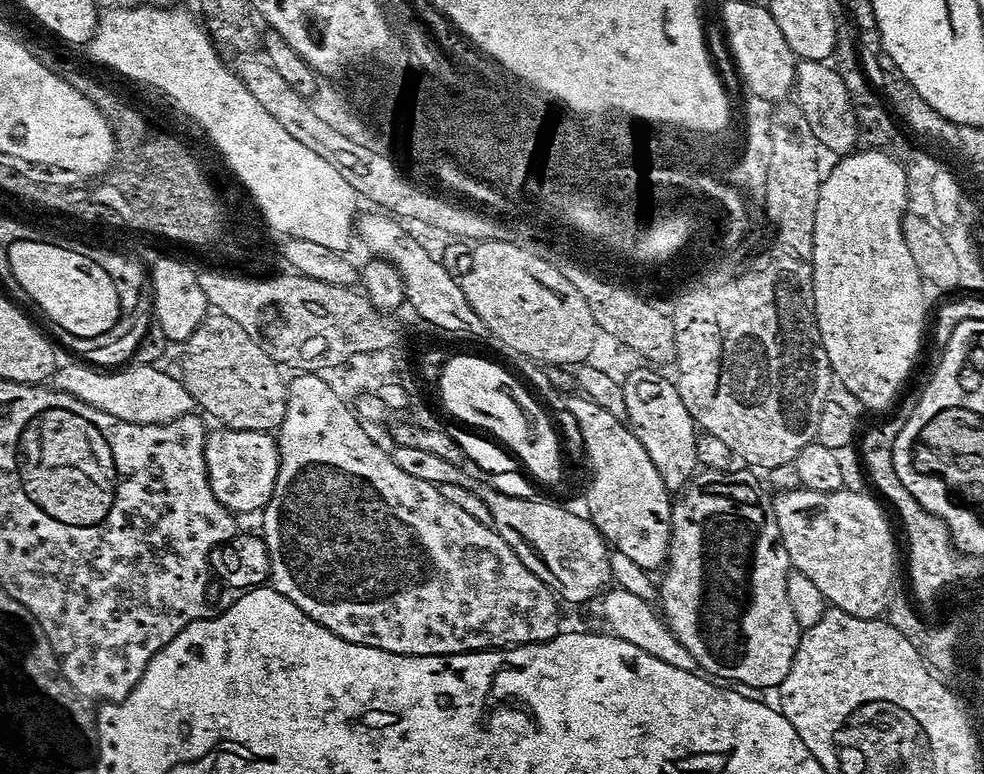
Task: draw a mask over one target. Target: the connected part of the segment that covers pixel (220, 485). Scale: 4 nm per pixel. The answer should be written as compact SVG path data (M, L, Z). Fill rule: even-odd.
M226 428L226 431L214 433L204 445L207 481L212 486L212 493L234 516L263 513L272 500L274 484L281 479L280 470L284 468L281 451L274 440L266 441L262 435L257 430Z

